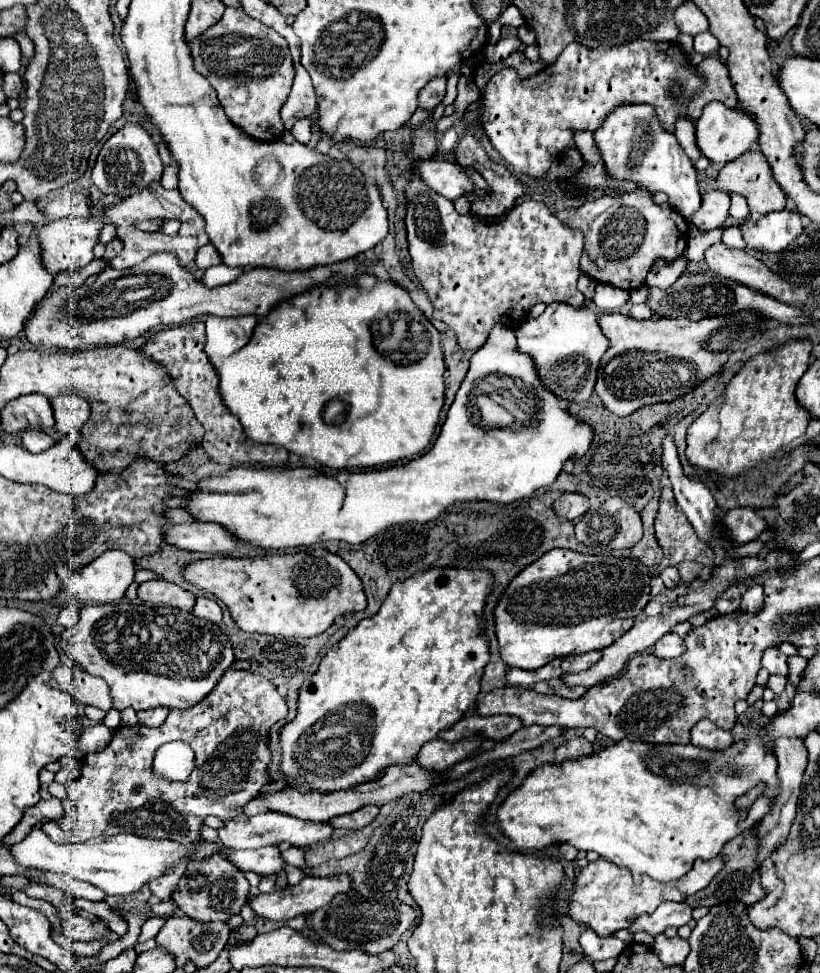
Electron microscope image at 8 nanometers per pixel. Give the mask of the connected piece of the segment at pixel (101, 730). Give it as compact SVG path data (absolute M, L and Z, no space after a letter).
M97 722L97 724L91 724L89 728L85 728L83 734L79 736L79 754L81 754L79 758L83 758L89 752L103 750L103 746L107 746L111 742L113 734L115 734L115 728L109 728L103 722Z

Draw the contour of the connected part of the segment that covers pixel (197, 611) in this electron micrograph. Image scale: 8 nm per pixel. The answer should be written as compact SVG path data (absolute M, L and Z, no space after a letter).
M197 598L193 614L197 618L205 618L205 620L215 622L215 624L221 622L221 606L215 600L211 600L211 598Z

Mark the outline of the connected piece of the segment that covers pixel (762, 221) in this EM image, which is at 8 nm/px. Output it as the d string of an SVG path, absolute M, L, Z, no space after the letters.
M791 210L771 212L753 220L751 216L739 226L743 240L751 250L757 252L781 252L785 250L803 230L799 214Z

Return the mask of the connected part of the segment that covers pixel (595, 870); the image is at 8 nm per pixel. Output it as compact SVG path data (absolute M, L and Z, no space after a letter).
M715 856L711 860L697 860L693 868L681 876L679 880L673 882L657 882L657 880L645 880L635 884L633 874L627 868L621 868L607 858L599 858L595 862L589 862L579 876L575 878L575 894L571 898L571 918L577 922L589 924L599 936L611 936L621 928L627 928L629 918L643 914L643 912L653 912L661 902L673 900L673 902L683 902L687 896L703 890L709 886L709 882L715 878L719 868L723 868L721 856Z

